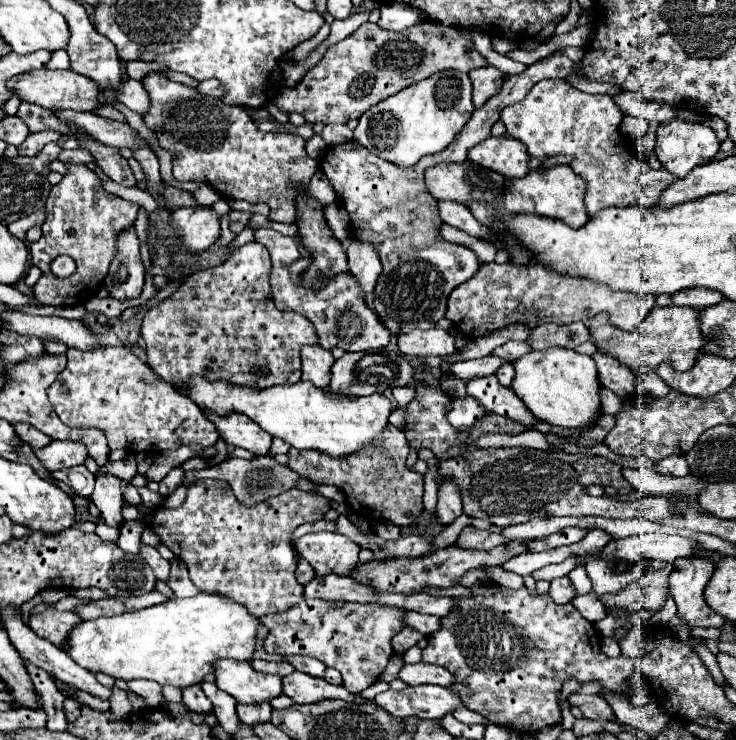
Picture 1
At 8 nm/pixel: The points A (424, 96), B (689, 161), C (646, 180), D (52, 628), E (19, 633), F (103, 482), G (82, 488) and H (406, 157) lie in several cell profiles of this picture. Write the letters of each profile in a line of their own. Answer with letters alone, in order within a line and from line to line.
A H
B
C
D
E
F
G

